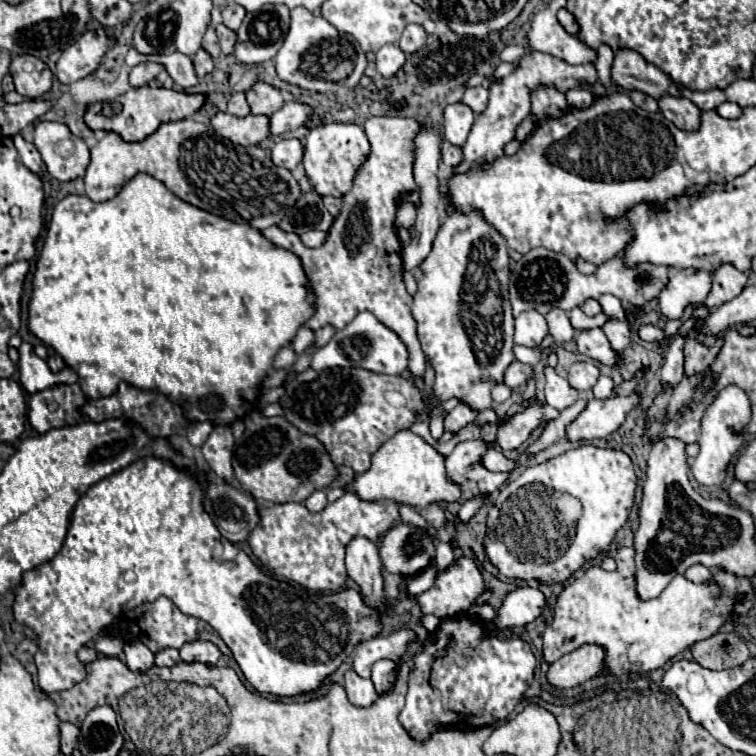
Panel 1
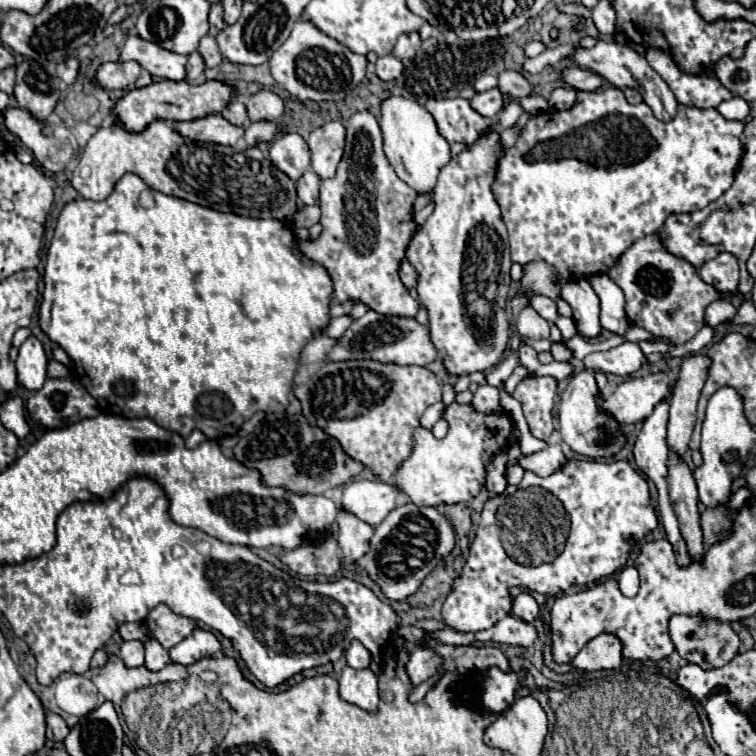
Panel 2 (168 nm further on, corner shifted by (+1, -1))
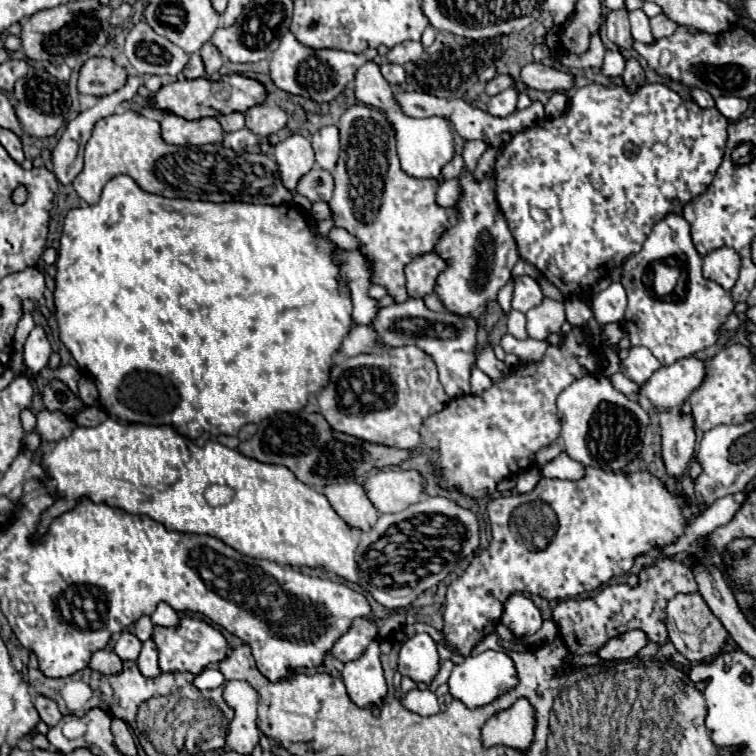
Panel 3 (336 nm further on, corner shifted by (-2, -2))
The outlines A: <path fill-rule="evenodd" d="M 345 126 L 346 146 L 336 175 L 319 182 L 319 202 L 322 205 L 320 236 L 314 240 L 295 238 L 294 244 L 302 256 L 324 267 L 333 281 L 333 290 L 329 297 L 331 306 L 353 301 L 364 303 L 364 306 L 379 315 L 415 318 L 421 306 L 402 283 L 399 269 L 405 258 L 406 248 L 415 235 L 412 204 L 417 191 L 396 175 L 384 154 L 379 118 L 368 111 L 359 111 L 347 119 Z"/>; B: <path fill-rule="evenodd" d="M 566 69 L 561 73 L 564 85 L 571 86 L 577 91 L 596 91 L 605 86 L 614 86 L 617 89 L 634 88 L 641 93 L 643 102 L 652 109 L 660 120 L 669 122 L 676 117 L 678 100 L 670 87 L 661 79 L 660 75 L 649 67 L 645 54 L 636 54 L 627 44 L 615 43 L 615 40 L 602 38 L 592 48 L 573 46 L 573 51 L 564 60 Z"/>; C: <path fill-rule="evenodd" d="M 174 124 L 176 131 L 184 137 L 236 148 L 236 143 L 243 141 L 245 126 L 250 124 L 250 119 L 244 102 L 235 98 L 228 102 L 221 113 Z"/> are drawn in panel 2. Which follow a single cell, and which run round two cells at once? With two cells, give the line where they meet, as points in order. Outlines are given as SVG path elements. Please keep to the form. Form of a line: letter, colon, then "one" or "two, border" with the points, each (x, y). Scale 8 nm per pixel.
A: one
B: two, border (568, 65), (572, 64), (593, 70), (601, 74), (609, 85)
C: two, border (220, 114), (229, 122), (244, 126)

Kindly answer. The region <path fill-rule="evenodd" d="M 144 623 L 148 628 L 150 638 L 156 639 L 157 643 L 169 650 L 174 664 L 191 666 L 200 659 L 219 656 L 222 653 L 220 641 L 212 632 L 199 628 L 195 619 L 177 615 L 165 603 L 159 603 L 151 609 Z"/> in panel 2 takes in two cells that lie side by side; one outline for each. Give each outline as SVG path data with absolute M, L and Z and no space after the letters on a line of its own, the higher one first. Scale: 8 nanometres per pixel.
M159 603L151 609L144 623L150 638L156 639L157 643L168 650L199 628L195 619L177 615L165 603Z
M196 628L187 639L169 649L170 658L174 664L191 666L200 659L221 655L221 645L212 632Z

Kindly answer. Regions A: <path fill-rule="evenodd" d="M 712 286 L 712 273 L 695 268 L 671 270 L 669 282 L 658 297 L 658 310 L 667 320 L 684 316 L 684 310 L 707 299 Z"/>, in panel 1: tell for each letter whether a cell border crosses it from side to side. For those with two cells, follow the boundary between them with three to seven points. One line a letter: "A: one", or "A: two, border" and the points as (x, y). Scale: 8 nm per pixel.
A: one

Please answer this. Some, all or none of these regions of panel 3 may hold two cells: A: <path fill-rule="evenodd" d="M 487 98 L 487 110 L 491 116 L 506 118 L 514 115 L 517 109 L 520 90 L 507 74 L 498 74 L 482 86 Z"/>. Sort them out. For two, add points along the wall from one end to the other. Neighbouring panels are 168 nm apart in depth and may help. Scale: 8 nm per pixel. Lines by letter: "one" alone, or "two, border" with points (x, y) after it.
A: two, border (515, 86), (506, 87), (487, 98)

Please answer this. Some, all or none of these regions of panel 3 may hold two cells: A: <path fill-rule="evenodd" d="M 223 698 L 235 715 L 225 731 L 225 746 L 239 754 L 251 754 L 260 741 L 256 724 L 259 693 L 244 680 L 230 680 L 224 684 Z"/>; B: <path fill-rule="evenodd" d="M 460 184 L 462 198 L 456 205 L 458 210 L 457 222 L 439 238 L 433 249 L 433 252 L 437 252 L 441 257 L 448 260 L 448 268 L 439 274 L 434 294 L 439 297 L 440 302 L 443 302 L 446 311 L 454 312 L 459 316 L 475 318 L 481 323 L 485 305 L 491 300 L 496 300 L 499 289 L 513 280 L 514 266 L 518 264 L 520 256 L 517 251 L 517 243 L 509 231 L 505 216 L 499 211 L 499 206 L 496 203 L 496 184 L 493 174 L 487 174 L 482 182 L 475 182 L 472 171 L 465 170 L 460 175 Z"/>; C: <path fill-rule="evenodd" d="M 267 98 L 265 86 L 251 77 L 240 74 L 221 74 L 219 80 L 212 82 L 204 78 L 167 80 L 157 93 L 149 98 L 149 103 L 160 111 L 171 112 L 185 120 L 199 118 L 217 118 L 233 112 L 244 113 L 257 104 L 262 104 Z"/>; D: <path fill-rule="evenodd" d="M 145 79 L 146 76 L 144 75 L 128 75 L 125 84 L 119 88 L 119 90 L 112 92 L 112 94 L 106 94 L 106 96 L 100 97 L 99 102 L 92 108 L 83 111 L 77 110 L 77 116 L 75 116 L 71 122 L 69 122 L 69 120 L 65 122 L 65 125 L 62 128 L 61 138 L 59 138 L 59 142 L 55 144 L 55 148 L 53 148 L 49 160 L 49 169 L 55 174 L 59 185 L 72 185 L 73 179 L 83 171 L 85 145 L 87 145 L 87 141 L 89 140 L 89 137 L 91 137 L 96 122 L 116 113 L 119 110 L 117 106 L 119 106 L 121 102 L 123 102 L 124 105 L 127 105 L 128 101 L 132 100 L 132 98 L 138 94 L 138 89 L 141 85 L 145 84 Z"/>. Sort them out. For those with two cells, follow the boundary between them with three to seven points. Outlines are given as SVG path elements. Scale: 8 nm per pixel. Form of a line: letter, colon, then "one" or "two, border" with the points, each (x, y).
A: one
B: one
C: one
D: one

